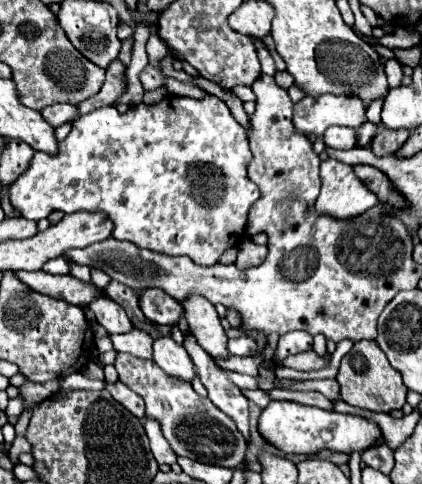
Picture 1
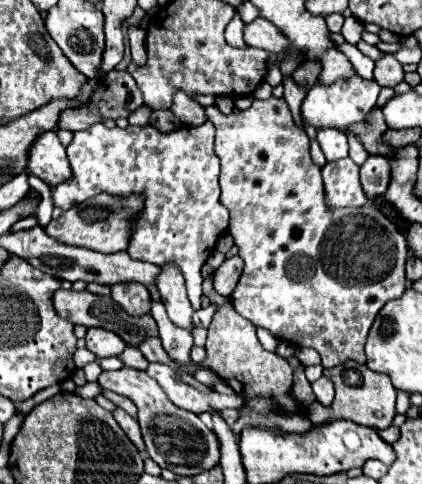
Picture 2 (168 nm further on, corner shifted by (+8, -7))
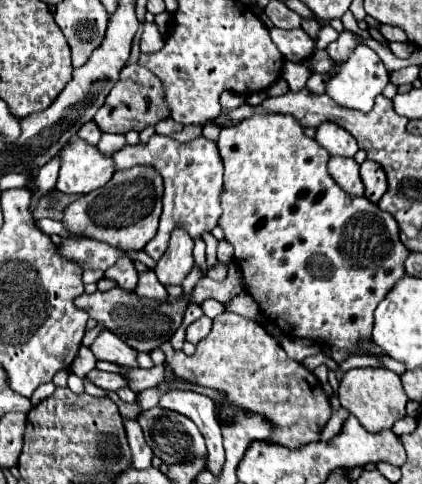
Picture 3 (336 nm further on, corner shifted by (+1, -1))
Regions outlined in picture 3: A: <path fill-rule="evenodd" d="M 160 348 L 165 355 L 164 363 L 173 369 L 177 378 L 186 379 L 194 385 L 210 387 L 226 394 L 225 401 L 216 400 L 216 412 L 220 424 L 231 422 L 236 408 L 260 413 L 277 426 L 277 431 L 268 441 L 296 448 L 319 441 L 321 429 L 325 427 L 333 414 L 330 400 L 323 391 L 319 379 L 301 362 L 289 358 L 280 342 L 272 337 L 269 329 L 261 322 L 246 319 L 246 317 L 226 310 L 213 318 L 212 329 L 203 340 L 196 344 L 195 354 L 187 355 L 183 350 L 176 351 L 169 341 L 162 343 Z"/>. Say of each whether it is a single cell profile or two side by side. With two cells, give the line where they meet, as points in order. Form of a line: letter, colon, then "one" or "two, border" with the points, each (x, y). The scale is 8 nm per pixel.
A: one

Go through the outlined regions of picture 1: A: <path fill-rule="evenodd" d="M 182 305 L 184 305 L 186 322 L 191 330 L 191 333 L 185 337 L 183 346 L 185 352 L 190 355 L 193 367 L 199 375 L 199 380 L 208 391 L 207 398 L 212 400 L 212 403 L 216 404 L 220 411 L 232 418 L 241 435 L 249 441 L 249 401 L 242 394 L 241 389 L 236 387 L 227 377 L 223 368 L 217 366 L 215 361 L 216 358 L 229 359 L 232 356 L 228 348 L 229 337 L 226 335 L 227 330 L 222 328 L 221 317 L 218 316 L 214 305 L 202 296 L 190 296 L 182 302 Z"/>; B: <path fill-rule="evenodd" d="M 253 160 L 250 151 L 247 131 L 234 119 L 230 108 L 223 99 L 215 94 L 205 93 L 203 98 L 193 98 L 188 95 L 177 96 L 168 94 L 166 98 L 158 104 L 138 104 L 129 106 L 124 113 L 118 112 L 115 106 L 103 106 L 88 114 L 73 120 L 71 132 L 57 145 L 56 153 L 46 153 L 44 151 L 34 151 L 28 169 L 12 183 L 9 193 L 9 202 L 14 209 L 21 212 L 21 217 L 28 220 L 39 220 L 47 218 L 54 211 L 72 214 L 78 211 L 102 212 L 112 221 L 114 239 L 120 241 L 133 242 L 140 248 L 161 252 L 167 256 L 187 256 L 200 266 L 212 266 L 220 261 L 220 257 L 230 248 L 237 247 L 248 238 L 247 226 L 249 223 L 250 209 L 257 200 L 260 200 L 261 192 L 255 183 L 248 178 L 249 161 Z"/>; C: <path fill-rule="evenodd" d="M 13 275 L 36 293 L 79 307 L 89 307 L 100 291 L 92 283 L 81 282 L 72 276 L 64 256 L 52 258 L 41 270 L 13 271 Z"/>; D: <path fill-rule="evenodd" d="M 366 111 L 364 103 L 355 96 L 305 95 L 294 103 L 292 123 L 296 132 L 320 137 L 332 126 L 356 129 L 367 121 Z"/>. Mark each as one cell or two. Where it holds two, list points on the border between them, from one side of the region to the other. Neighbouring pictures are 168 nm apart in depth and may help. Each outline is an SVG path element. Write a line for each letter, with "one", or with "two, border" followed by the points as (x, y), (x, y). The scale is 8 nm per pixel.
A: two, border (190, 334), (201, 346), (214, 359)
B: one
C: two, border (41, 270), (43, 269), (55, 275), (57, 273), (69, 274)
D: one

